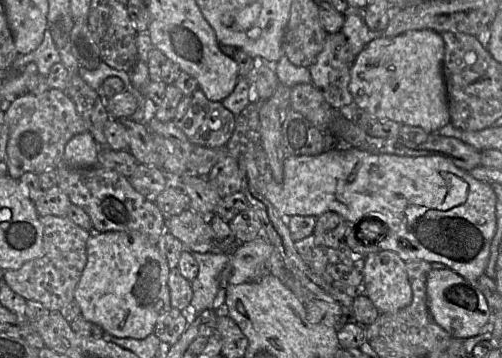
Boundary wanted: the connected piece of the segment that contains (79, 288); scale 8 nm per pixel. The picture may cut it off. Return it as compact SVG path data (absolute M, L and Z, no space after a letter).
M94 229L90 230L90 233L91 235L86 243L87 262L74 291L74 301L80 308L81 316L83 316L83 318L85 318L87 321L99 325L104 332L114 337L134 339L146 338L148 335L153 333L158 318L168 313L172 309L170 291L167 284L170 270L167 262L161 256L158 247L152 244L143 234L122 231L99 233Z

